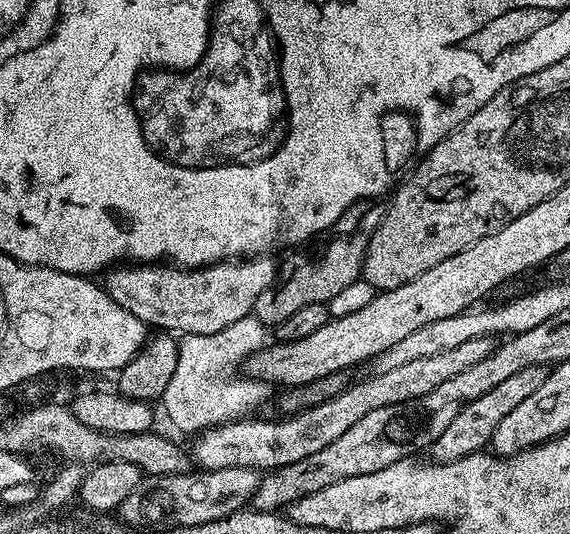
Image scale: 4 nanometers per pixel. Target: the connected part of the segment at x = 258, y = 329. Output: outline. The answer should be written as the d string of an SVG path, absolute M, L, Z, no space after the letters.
M253 314L232 322L216 334L186 335L179 339L175 373L160 401L173 426L196 434L251 415L270 394L271 385L253 380L239 372L247 357L258 352L266 342L266 326Z

